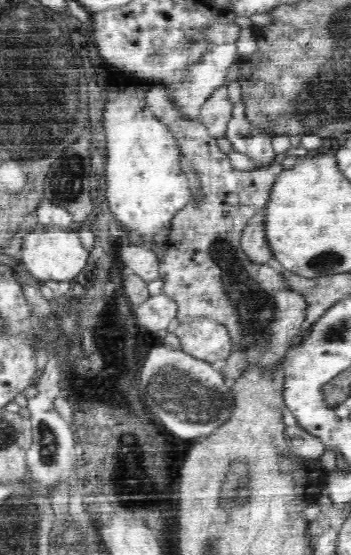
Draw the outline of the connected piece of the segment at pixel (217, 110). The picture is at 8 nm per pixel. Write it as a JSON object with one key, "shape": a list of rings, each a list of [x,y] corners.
{"shape":[[[227,85],[218,87],[200,109],[200,119],[214,138],[226,137],[227,123],[233,111],[227,94]]]}

